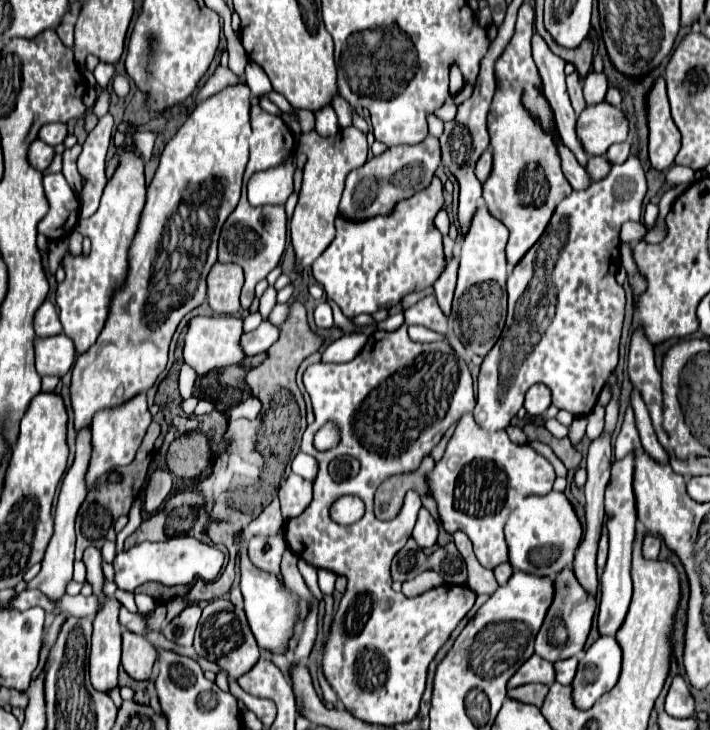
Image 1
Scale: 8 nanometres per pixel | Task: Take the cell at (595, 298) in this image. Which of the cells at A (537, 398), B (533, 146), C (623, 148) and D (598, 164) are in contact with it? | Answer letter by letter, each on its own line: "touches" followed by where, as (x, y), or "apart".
A: touches (534, 385)
B: touches (546, 227)
C: touches (624, 161)
D: touches (605, 176)

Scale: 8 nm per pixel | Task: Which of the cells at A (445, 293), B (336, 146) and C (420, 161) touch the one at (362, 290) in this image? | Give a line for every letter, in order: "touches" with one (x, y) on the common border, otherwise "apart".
A: touches (441, 274)
B: touches (329, 242)
C: touches (388, 209)

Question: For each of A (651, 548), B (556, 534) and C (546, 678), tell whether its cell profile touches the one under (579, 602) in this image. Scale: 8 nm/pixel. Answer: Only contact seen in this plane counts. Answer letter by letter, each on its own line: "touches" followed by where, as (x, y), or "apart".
A: apart
B: touches (563, 569)
C: touches (543, 658)

